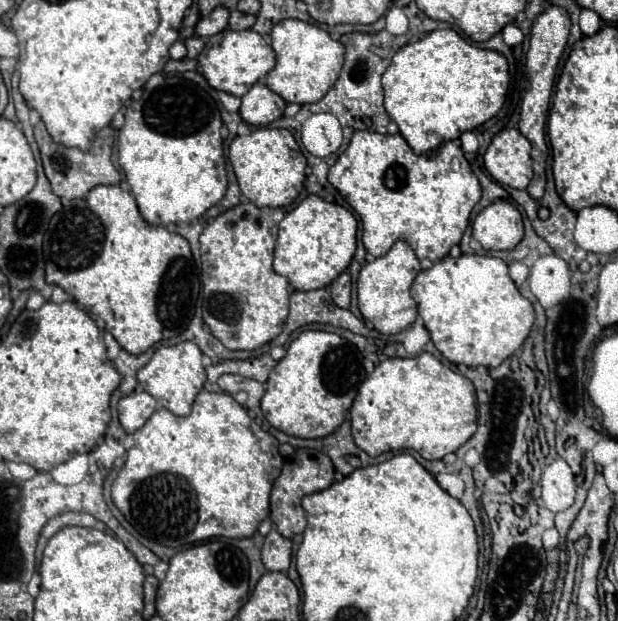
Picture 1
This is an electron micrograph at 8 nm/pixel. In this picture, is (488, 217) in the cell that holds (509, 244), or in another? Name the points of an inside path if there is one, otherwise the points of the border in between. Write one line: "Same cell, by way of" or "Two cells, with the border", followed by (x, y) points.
Same cell, by way of (499, 230)

